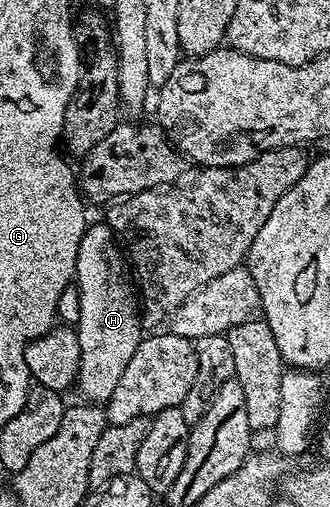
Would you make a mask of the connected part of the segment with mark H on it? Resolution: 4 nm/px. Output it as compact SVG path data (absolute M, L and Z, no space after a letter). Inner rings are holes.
M107 223L88 225L78 246L75 275L75 285L80 294L80 314L75 331L81 346L76 385L86 401L106 402L143 339L133 274L114 231Z

